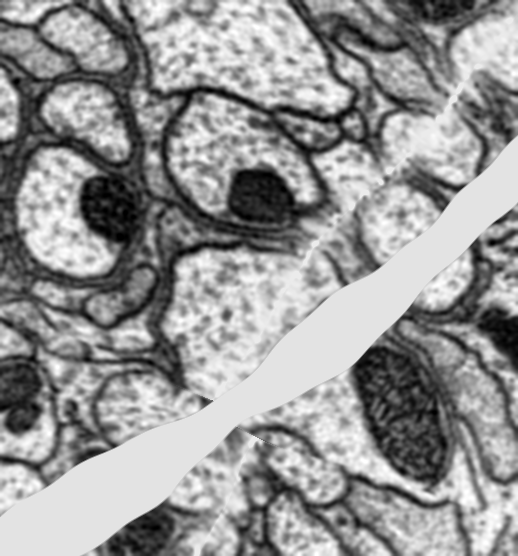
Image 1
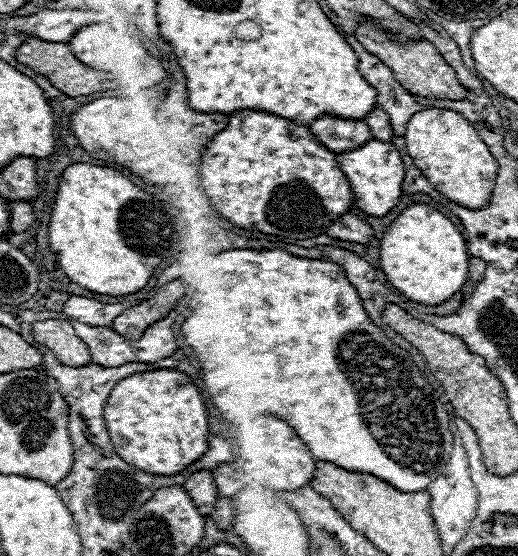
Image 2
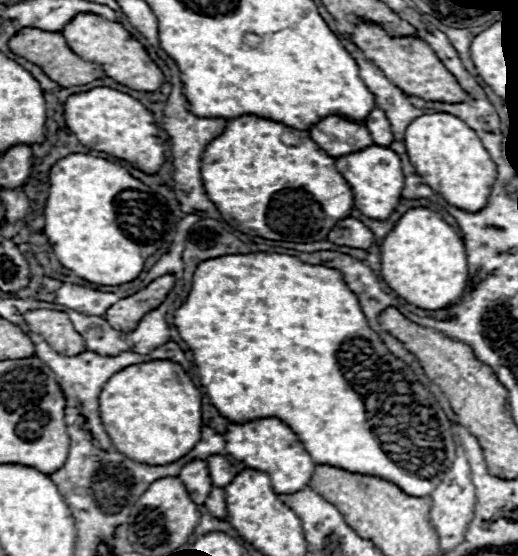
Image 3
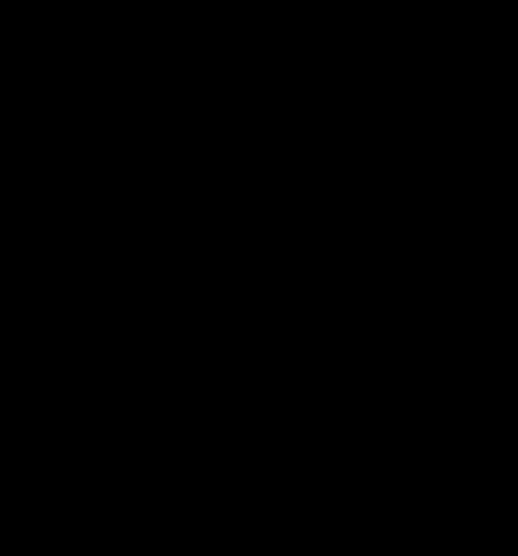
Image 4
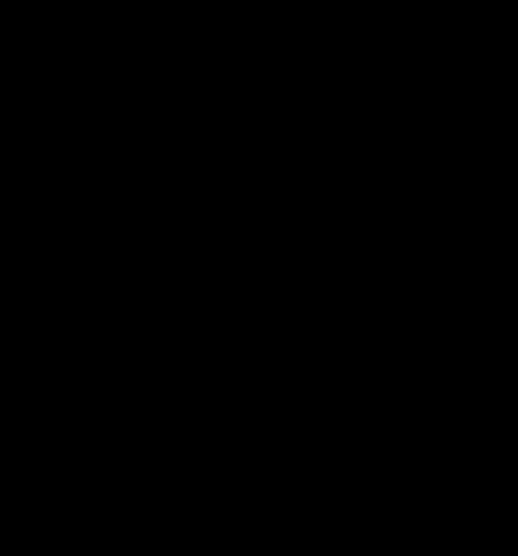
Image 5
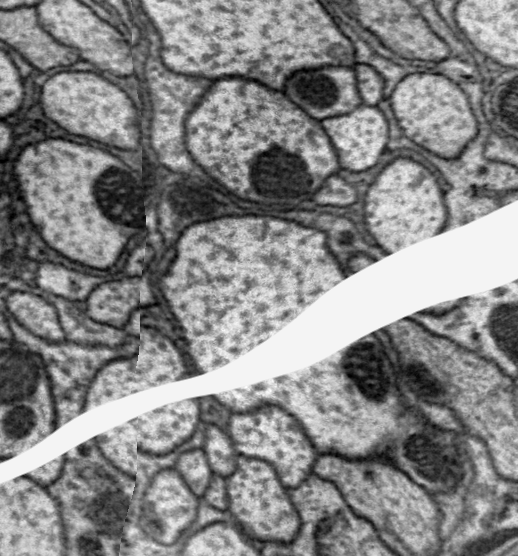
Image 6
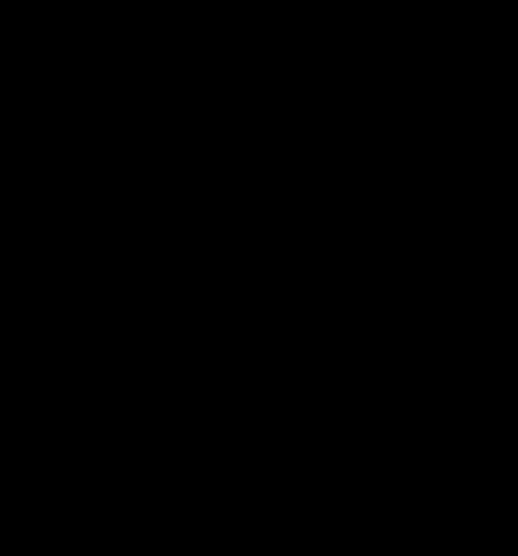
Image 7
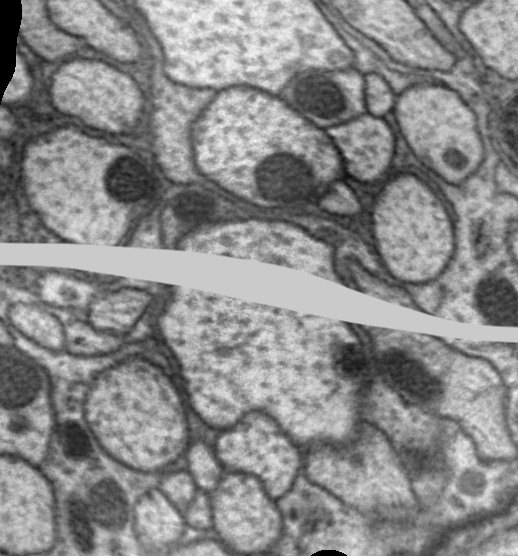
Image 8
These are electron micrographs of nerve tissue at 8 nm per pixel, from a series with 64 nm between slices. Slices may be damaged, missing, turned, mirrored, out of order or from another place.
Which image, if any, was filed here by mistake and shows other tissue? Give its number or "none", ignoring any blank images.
none

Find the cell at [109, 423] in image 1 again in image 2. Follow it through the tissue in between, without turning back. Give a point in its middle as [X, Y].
[157, 421]

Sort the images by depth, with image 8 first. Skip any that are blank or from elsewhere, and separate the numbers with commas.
8, 6, 3, 2, 1

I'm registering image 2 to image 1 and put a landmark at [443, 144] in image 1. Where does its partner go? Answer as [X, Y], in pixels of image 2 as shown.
[462, 167]

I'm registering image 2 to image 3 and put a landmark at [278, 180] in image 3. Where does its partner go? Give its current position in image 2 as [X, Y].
[276, 173]

